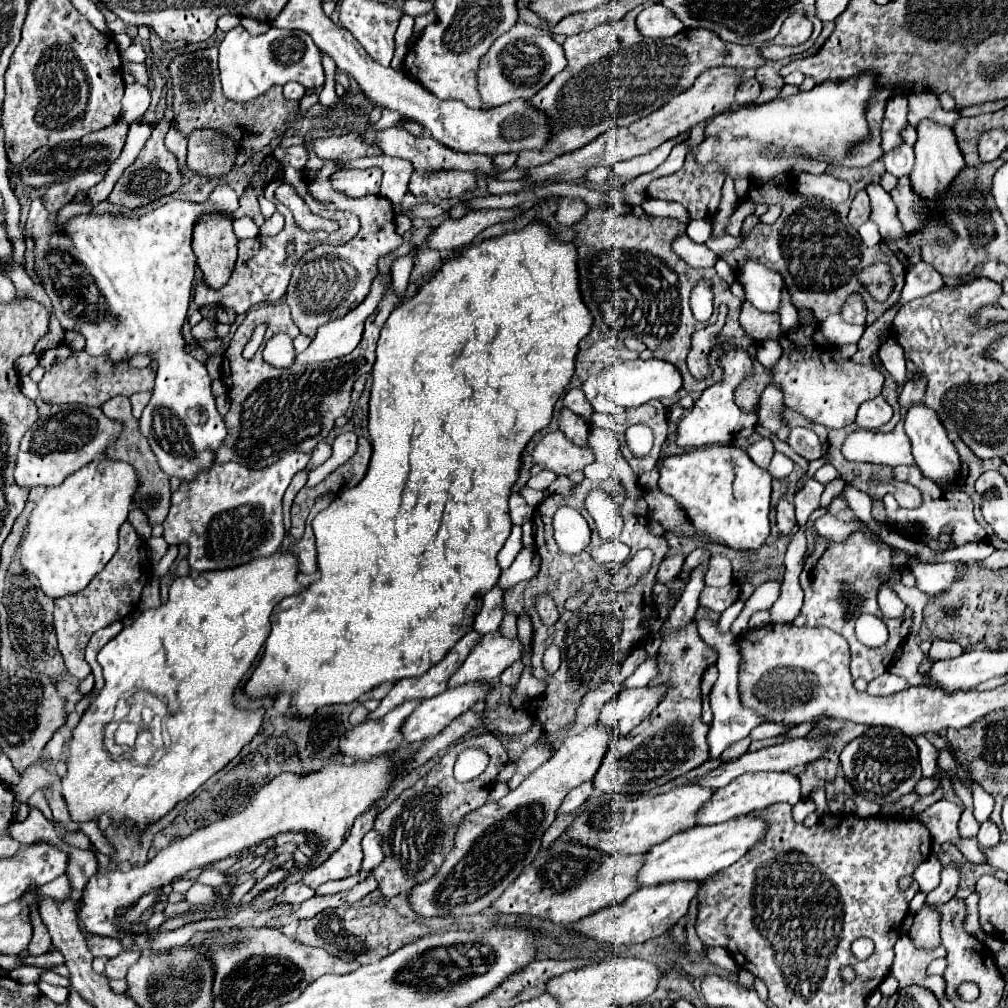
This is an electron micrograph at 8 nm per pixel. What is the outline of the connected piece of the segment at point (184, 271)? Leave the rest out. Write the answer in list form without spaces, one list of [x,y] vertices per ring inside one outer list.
[[[219,184],[211,198],[203,204],[173,200],[149,214],[137,216],[93,216],[85,214],[73,218],[63,234],[55,234],[53,226],[57,222],[57,212],[45,210],[41,198],[35,198],[29,210],[25,228],[33,232],[37,246],[35,270],[41,276],[43,288],[51,298],[55,316],[63,330],[79,330],[85,340],[85,352],[93,356],[109,354],[111,360],[123,360],[133,354],[153,352],[157,360],[157,378],[151,394],[151,402],[145,406],[139,418],[139,430],[147,438],[153,454],[157,456],[159,468],[167,476],[177,476],[179,480],[193,480],[201,470],[213,466],[213,454],[221,446],[227,430],[223,416],[215,408],[215,396],[211,392],[211,378],[205,364],[197,362],[185,352],[185,340],[181,336],[181,326],[187,318],[187,304],[191,296],[191,284],[195,274],[195,254],[191,250],[191,232],[199,216],[207,212],[233,214],[239,208],[237,194],[233,186]]]

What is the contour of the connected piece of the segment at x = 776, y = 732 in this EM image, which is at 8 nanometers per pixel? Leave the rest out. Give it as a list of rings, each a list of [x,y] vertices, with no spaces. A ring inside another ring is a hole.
[[[765,722],[765,724],[757,726],[757,728],[751,732],[751,740],[775,738],[775,736],[781,736],[781,734],[785,734],[787,730],[791,730],[791,726],[785,726],[785,724],[775,724],[775,722]]]

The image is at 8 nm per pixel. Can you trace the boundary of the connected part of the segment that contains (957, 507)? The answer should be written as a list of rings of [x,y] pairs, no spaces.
[[[897,466],[897,468],[893,468],[893,472],[895,472],[897,480],[905,480],[905,482],[917,486],[921,490],[921,496],[923,496],[921,508],[909,510],[899,508],[897,500],[891,494],[885,494],[885,498],[883,498],[885,510],[887,510],[887,516],[893,522],[917,522],[927,530],[927,536],[931,536],[931,538],[937,538],[941,534],[941,528],[949,524],[949,526],[953,526],[953,542],[955,542],[955,546],[963,546],[965,542],[981,542],[981,540],[985,540],[985,530],[975,520],[973,502],[965,492],[961,492],[961,490],[943,492],[937,484],[933,484],[931,480],[925,480],[925,476],[921,476],[921,470],[917,466]]]

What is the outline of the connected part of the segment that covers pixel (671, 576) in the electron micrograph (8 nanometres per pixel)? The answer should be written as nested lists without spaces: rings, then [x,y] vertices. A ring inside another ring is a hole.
[[[675,554],[675,556],[667,556],[661,564],[659,564],[659,570],[657,570],[657,582],[661,584],[667,584],[669,580],[675,580],[677,574],[681,572],[683,568],[683,556],[681,554]]]

